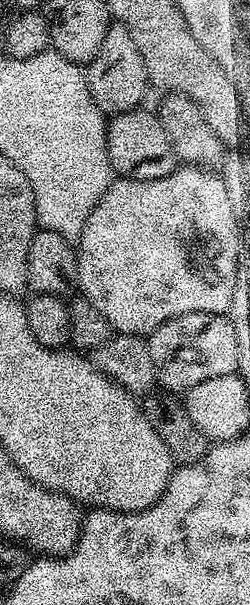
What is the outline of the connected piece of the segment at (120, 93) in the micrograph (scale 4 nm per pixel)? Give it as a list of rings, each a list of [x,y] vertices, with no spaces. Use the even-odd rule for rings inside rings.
[[[111,22],[108,33],[104,33],[97,57],[90,60],[85,72],[88,89],[103,116],[113,117],[143,106],[142,98],[148,88],[144,61],[140,57],[140,49],[136,49],[136,41],[132,41],[132,33],[128,33],[124,24]]]

